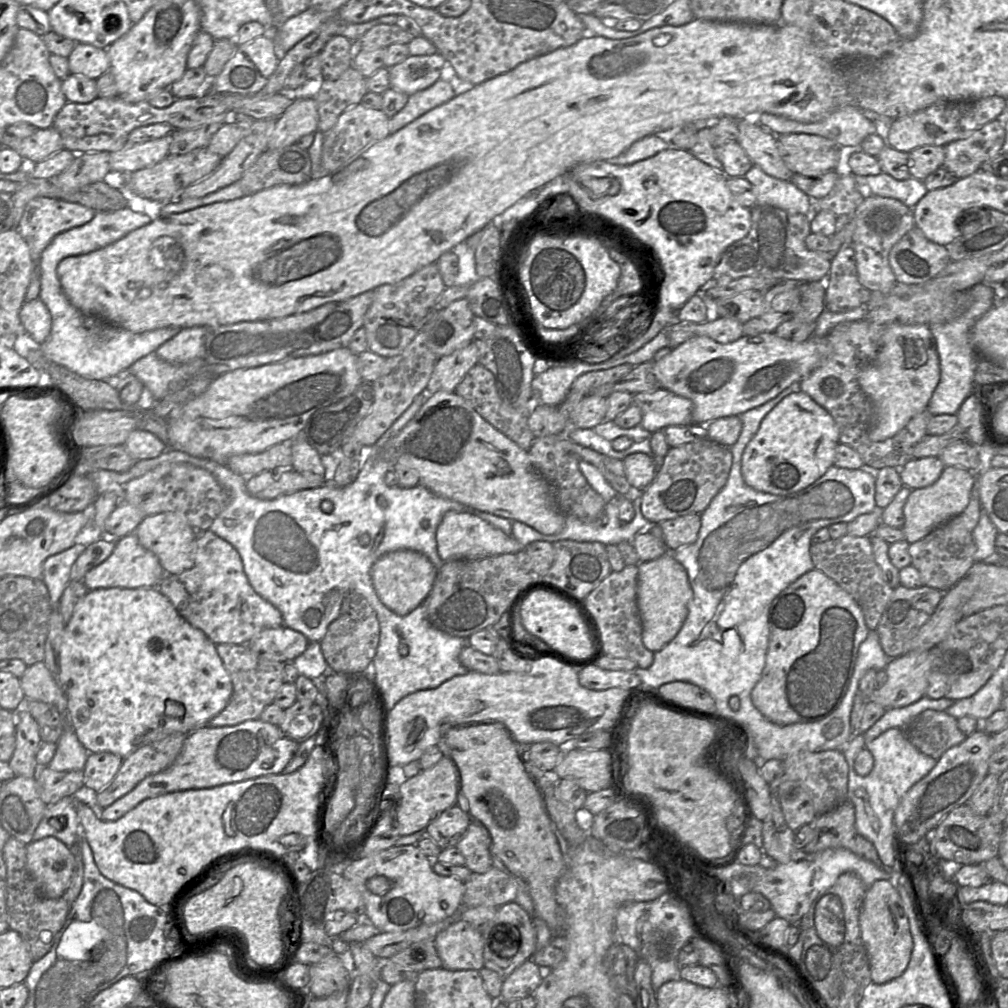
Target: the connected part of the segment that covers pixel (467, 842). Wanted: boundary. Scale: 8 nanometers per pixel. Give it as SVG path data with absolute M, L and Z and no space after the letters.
M478 820L471 821L464 837L456 847L465 858L465 865L476 873L485 873L492 866L491 837L488 829Z

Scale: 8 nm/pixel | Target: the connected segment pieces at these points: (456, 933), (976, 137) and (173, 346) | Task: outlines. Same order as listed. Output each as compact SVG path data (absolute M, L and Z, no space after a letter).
M457 919L435 937L442 967L449 970L480 970L484 966L483 935L469 922Z
M999 119L992 120L969 137L944 146L945 159L941 167L957 179L965 178L981 169L981 165L1001 152L1005 129Z
M204 326L181 329L155 353L160 359L174 364L205 358L206 332Z

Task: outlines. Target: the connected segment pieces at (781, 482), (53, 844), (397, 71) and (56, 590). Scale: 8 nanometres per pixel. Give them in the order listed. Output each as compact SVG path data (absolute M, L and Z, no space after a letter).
M799 390L784 397L761 421L759 429L746 445L741 471L747 485L773 495L789 495L813 484L834 463L839 441L839 427L829 412L808 394Z
M47 836L27 844L27 869L43 895L55 899L69 887L74 855L62 841Z
M438 52L409 55L389 69L390 86L410 96L434 84L440 78L445 63L445 58Z
M74 544L70 548L52 556L43 563L42 581L45 583L52 606L57 606L67 584L71 581L70 573L77 558L86 547Z

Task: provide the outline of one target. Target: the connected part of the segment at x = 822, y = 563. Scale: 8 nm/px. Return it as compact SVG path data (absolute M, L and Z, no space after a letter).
M846 534L822 543L812 543L810 555L815 569L834 580L855 599L863 612L865 624L869 630L875 631L894 589L885 582L875 562L870 537Z

